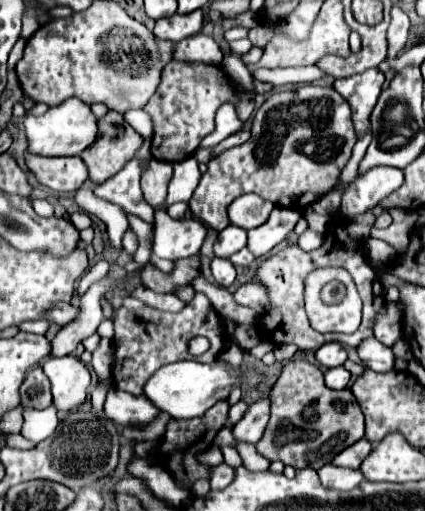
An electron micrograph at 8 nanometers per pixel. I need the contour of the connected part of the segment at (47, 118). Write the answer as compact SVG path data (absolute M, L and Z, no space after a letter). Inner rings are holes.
M21 94L19 102L25 106L25 136L27 136L27 152L37 156L77 156L89 144L93 144L97 134L97 118L91 114L89 106L77 98L69 98L59 106L53 106L41 116L33 116L31 108L35 106L25 94Z

